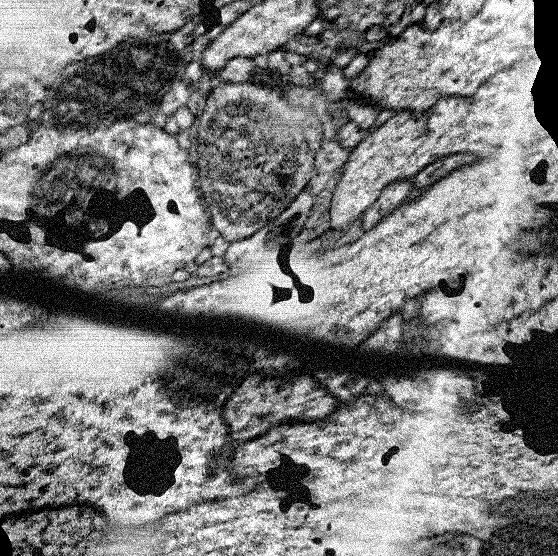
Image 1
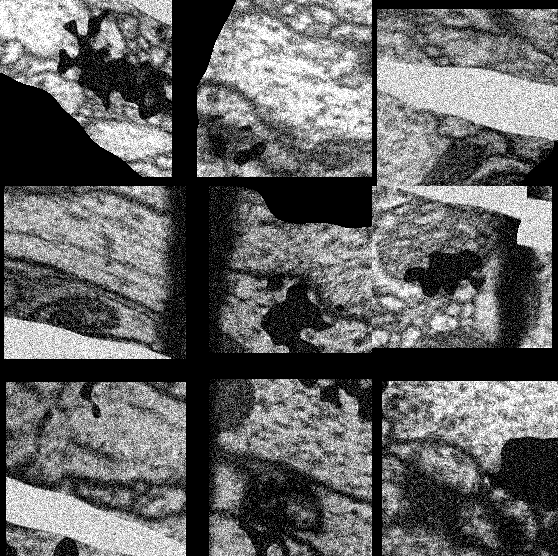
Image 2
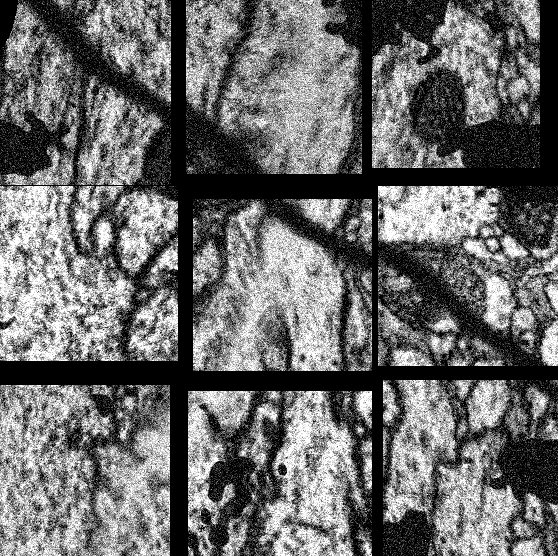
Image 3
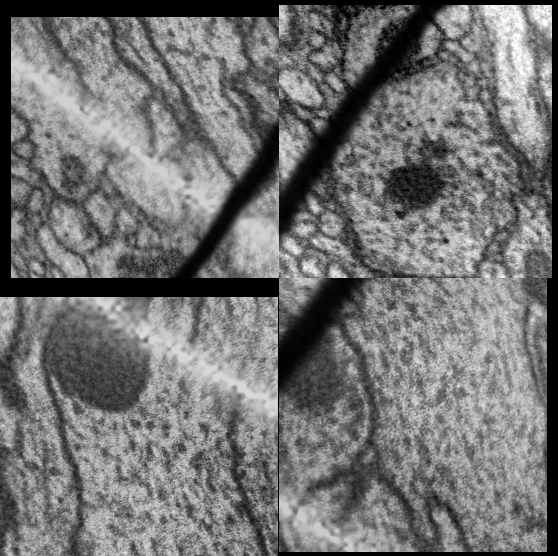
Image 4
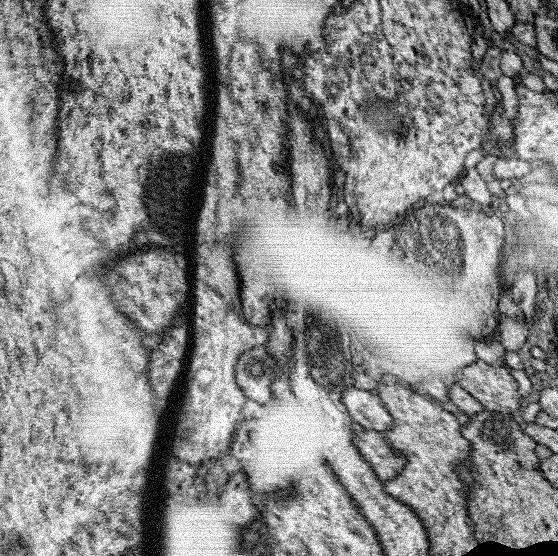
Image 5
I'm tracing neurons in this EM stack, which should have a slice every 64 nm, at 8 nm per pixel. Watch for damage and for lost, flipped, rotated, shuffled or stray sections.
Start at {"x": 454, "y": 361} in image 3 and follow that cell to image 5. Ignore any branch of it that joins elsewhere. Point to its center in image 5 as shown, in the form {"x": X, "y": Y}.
{"x": 435, "y": 388}

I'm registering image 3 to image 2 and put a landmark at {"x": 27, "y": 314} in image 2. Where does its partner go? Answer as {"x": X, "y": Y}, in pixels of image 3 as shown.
{"x": 417, "y": 322}

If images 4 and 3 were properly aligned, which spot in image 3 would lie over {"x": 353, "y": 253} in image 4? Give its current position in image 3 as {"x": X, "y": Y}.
{"x": 512, "y": 54}

